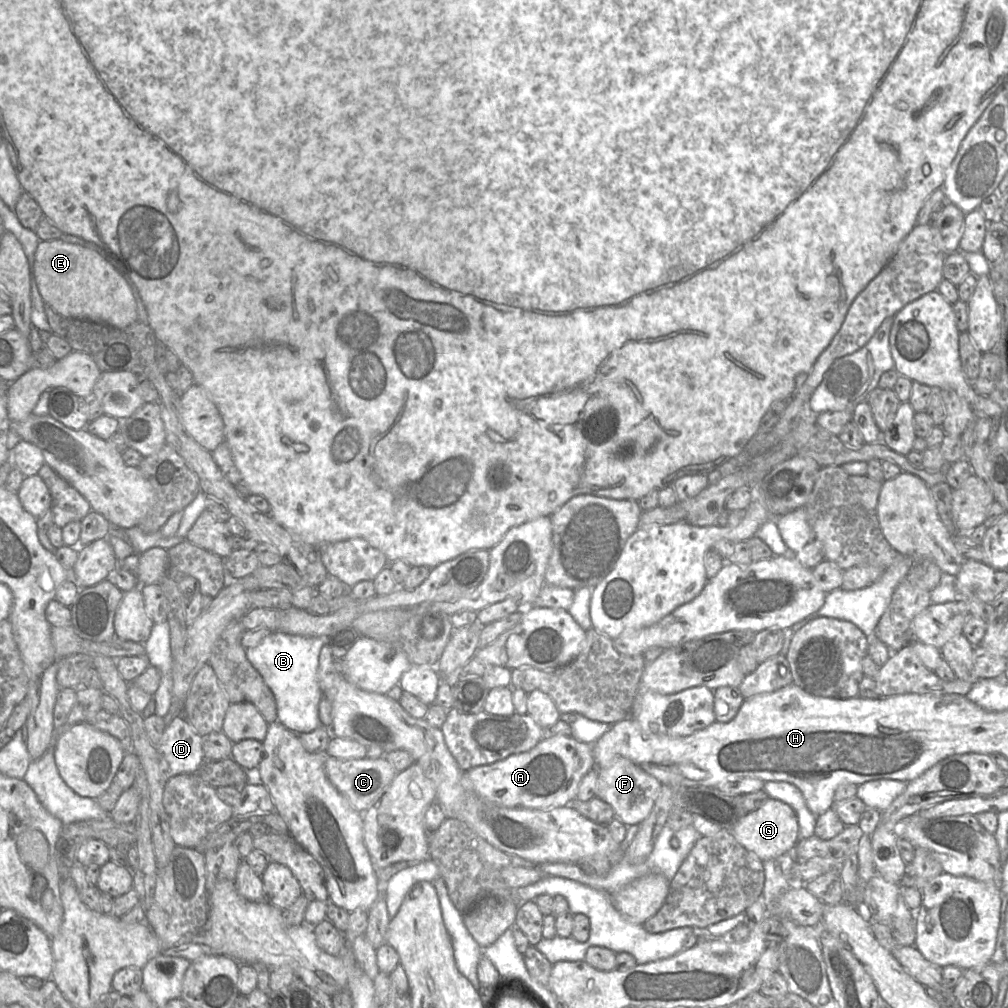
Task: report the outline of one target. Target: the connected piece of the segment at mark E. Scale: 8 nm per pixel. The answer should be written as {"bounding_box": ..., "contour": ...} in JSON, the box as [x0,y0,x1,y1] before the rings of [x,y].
{"bounding_box":[33,240,138,328],"contour":[[[41,240],[33,267],[44,302],[65,317],[125,328],[138,320],[137,303],[122,264],[96,244],[79,245],[58,240]]]}

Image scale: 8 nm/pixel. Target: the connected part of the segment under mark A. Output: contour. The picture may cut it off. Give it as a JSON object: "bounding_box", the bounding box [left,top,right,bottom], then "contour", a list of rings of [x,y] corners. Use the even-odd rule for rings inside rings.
{"bounding_box":[463,736,595,810],"contour":[[[545,736],[527,752],[464,771],[463,785],[483,801],[504,807],[549,810],[569,805],[586,773],[595,767],[592,745],[572,736]]]}

